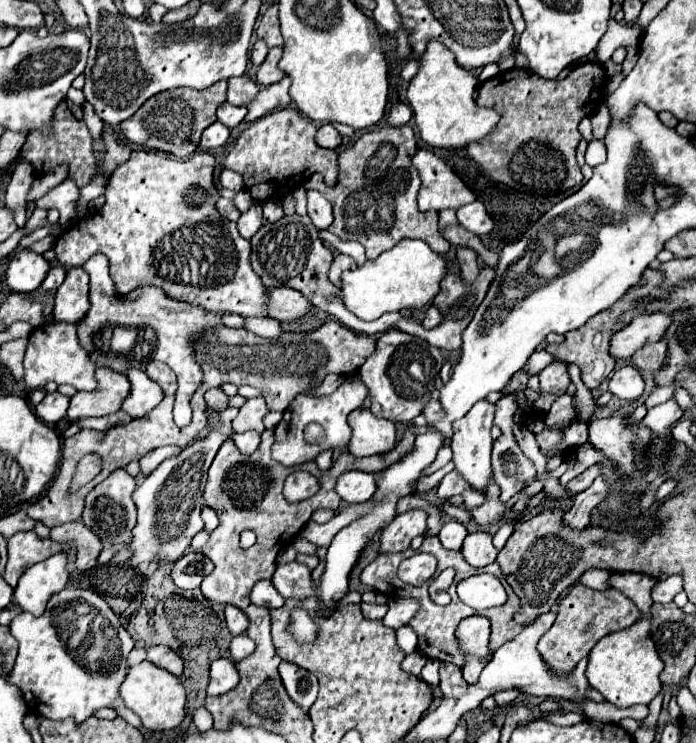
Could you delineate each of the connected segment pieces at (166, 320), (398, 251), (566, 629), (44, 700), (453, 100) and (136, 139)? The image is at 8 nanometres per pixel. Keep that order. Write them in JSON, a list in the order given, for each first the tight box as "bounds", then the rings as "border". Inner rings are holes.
[{"bounds":[76,254,226,426],"border":[[[96,254],[92,256],[88,262],[86,262],[86,270],[90,274],[90,310],[86,312],[86,316],[76,324],[76,330],[78,330],[78,340],[80,340],[80,346],[88,352],[90,360],[100,366],[100,368],[110,368],[118,374],[128,374],[130,368],[138,368],[138,370],[144,370],[146,364],[150,360],[160,360],[164,364],[168,364],[174,374],[178,376],[178,390],[176,390],[176,424],[178,426],[186,426],[190,420],[192,420],[192,408],[190,408],[190,398],[192,394],[202,386],[202,380],[204,380],[204,372],[196,360],[196,336],[204,334],[204,330],[212,330],[212,328],[218,328],[222,324],[222,316],[226,312],[220,312],[220,314],[212,314],[212,312],[206,312],[204,308],[200,306],[194,306],[194,304],[188,304],[184,300],[176,300],[176,298],[170,298],[162,288],[156,288],[156,286],[142,286],[142,288],[136,288],[128,294],[118,294],[112,278],[110,278],[110,272],[108,272],[108,260],[104,258],[104,254]],[[114,326],[132,326],[132,328],[138,328],[138,330],[146,330],[146,360],[136,360],[134,356],[134,350],[130,350],[130,354],[120,354],[120,352],[114,352],[112,350],[112,330]]]},{"bounds":[342,240,448,320],"border":[[[404,240],[382,252],[376,260],[368,260],[356,270],[342,274],[342,300],[346,308],[362,320],[376,320],[386,312],[420,312],[440,292],[440,280],[448,274],[448,262],[442,254],[434,252],[424,240]]]},{"bounds":[538,584,638,672],"border":[[[574,584],[570,592],[558,602],[558,616],[552,624],[552,628],[540,638],[538,642],[538,652],[542,658],[550,664],[552,670],[556,672],[570,672],[580,658],[584,658],[592,646],[606,634],[614,630],[628,628],[638,620],[638,608],[636,604],[624,596],[616,588],[608,590],[590,590],[586,584]]]},{"bounds":[10,588,134,726],"border":[[[64,588],[48,600],[42,616],[20,612],[10,622],[10,630],[18,640],[12,682],[24,690],[28,708],[38,716],[72,718],[80,726],[96,710],[110,708],[120,696],[120,684],[128,674],[126,656],[134,648],[134,640],[112,608],[92,590]]]},{"bounds":[408,42,500,150],"border":[[[430,42],[426,54],[420,58],[420,72],[412,78],[408,86],[408,102],[414,110],[414,120],[420,132],[420,138],[430,146],[430,148],[442,148],[442,150],[458,150],[466,148],[470,142],[482,142],[492,130],[496,130],[500,122],[500,114],[494,108],[484,108],[476,104],[476,88],[478,88],[478,78],[470,74],[468,70],[460,68],[456,60],[452,58],[452,52],[448,52],[440,42]]]},{"bounds":[120,80,226,158],"border":[[[220,80],[204,90],[174,88],[160,92],[146,100],[138,112],[120,124],[123,135],[132,144],[146,146],[150,150],[162,150],[174,154],[174,158],[188,158],[196,148],[200,134],[206,126],[216,122],[216,108],[226,102],[226,82]]]}]

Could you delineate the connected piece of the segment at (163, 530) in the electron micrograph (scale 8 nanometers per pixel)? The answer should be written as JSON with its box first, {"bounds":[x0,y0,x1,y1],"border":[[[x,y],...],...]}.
{"bounds":[98,408,238,566],"border":[[[238,408],[224,410],[220,414],[220,424],[216,428],[212,428],[206,438],[192,442],[190,446],[184,448],[182,454],[166,458],[150,476],[144,478],[144,482],[134,492],[134,502],[138,506],[138,522],[132,528],[130,542],[122,544],[122,546],[104,548],[98,557],[100,565],[108,564],[120,548],[126,548],[132,552],[132,558],[128,558],[130,566],[138,566],[144,562],[150,564],[152,560],[156,560],[160,564],[164,564],[164,562],[174,564],[176,560],[180,560],[186,554],[192,538],[204,526],[198,508],[202,508],[202,504],[204,504],[202,494],[204,494],[204,486],[206,486],[208,466],[212,464],[216,450],[232,434],[230,422],[236,418],[236,414],[238,414]]]}

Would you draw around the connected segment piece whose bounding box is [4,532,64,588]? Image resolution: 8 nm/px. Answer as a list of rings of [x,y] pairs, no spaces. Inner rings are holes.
[[[36,532],[14,534],[12,538],[8,538],[8,564],[4,570],[4,580],[14,588],[24,570],[60,550],[64,550],[64,546],[48,538],[42,540],[36,536]]]

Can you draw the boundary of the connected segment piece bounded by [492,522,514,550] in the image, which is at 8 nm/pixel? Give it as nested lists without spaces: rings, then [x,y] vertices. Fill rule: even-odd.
[[[504,522],[504,524],[498,528],[498,532],[492,536],[492,538],[494,538],[494,546],[496,546],[498,550],[502,550],[502,546],[506,544],[506,540],[510,538],[512,532],[514,532],[514,524],[512,524],[512,522]]]

